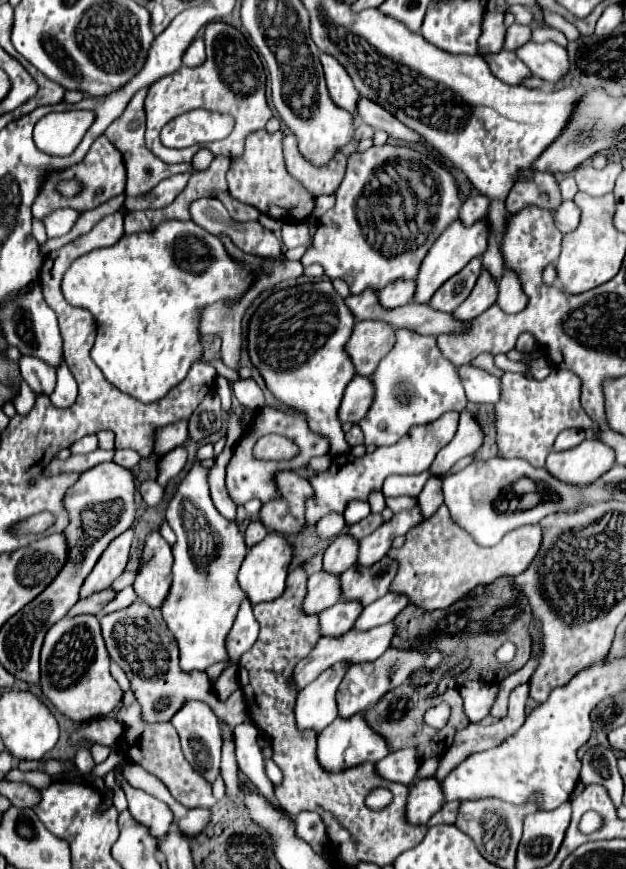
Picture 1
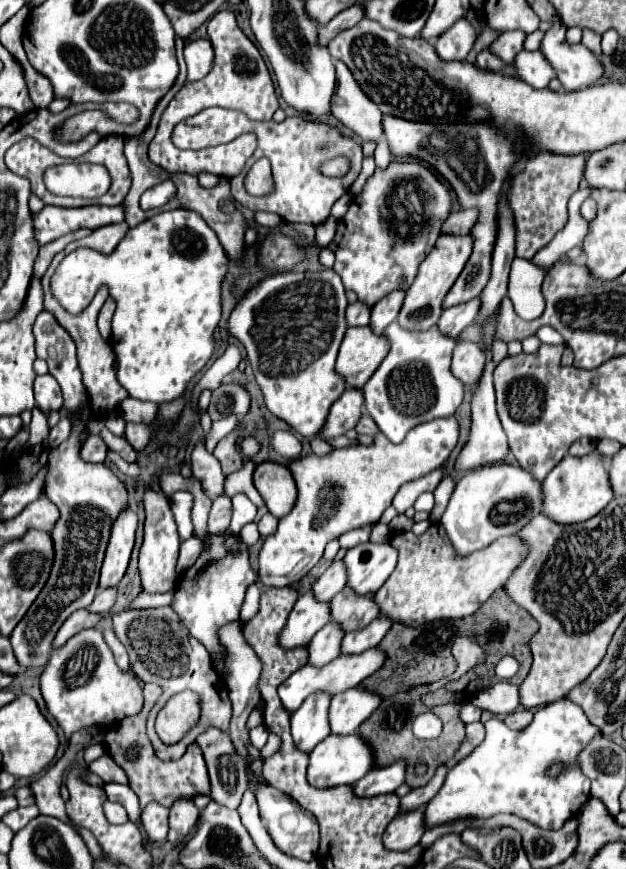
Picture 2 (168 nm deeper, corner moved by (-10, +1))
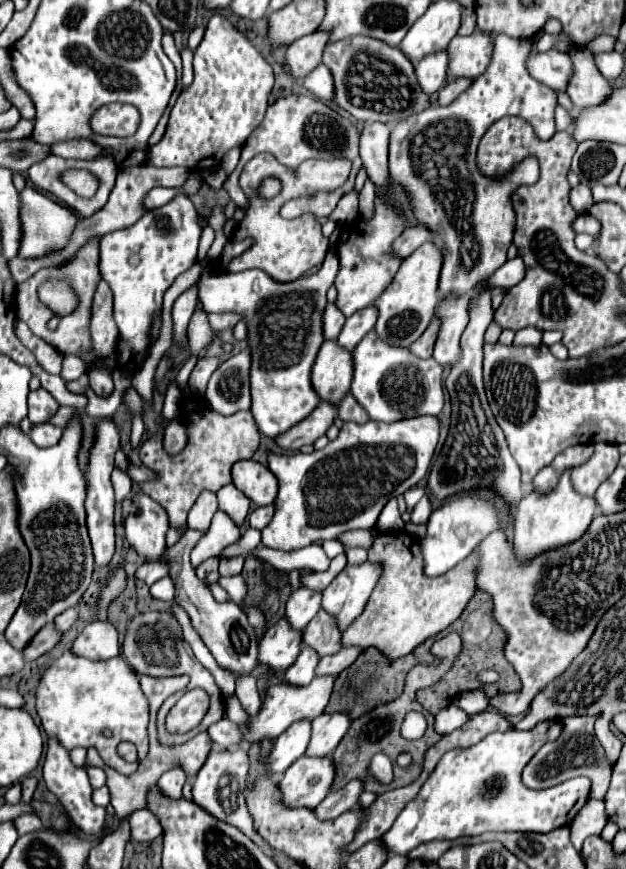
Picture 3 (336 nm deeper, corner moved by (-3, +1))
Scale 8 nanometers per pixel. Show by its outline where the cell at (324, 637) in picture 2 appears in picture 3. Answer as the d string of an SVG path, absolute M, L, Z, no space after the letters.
M301 649L297 661L285 671L283 679L285 683L293 685L293 687L303 687L309 685L311 679L315 677L315 667L317 667L317 653L309 653L309 649Z

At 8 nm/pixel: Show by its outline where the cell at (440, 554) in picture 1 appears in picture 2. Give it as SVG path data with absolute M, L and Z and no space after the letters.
M432 523L420 537L410 531L394 533L390 543L398 549L398 565L386 585L378 589L376 603L380 605L380 613L406 625L420 625L436 619L460 619L476 613L496 589L504 587L528 555L528 543L514 533L500 537L486 549L460 557L448 541L442 523Z

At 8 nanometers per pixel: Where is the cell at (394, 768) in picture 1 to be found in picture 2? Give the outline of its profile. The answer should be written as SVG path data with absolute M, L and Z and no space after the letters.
M400 759L394 765L372 769L372 773L368 773L360 781L356 781L354 793L360 797L394 793L400 785L404 785L404 781L406 781L406 761Z

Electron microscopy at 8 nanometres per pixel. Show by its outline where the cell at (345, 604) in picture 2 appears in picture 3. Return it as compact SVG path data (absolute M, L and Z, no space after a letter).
M319 611L313 621L309 621L309 625L303 629L301 641L319 657L339 653L341 649L341 633L337 625L333 625L333 617L329 617L325 611Z

